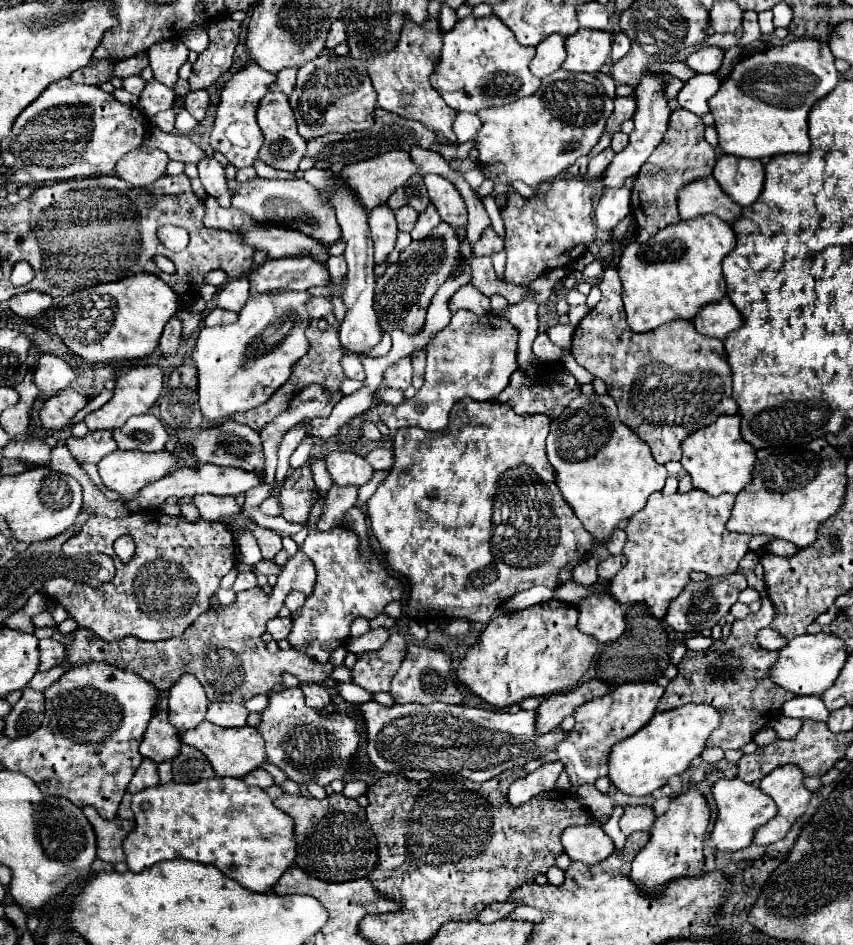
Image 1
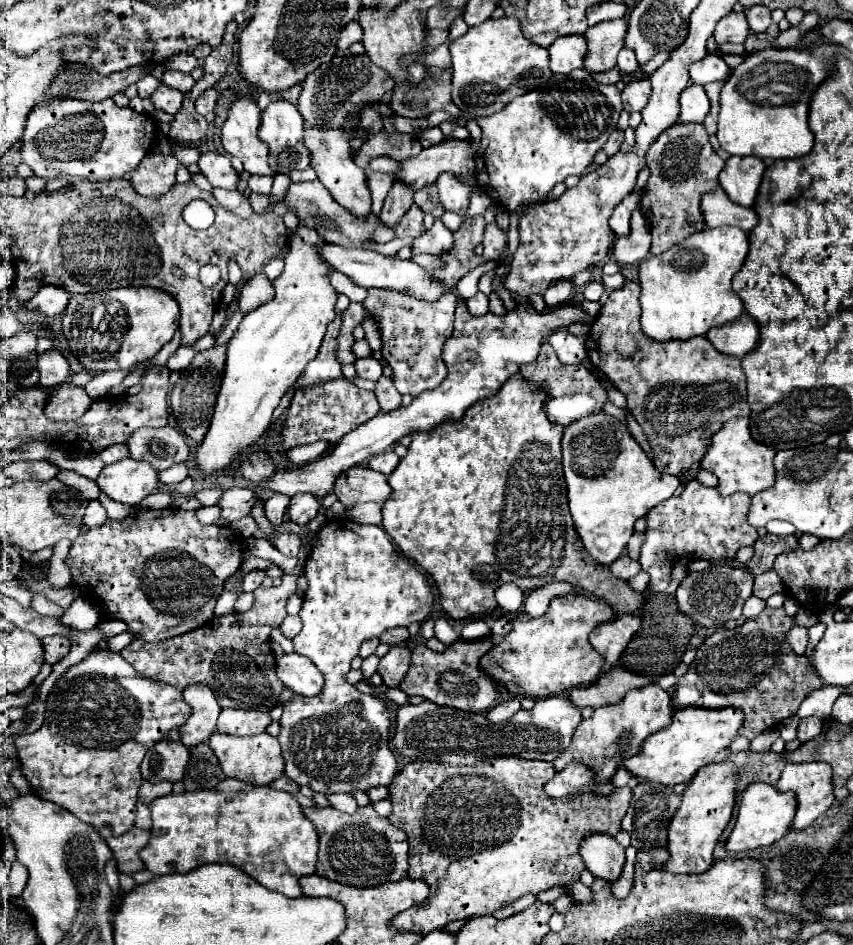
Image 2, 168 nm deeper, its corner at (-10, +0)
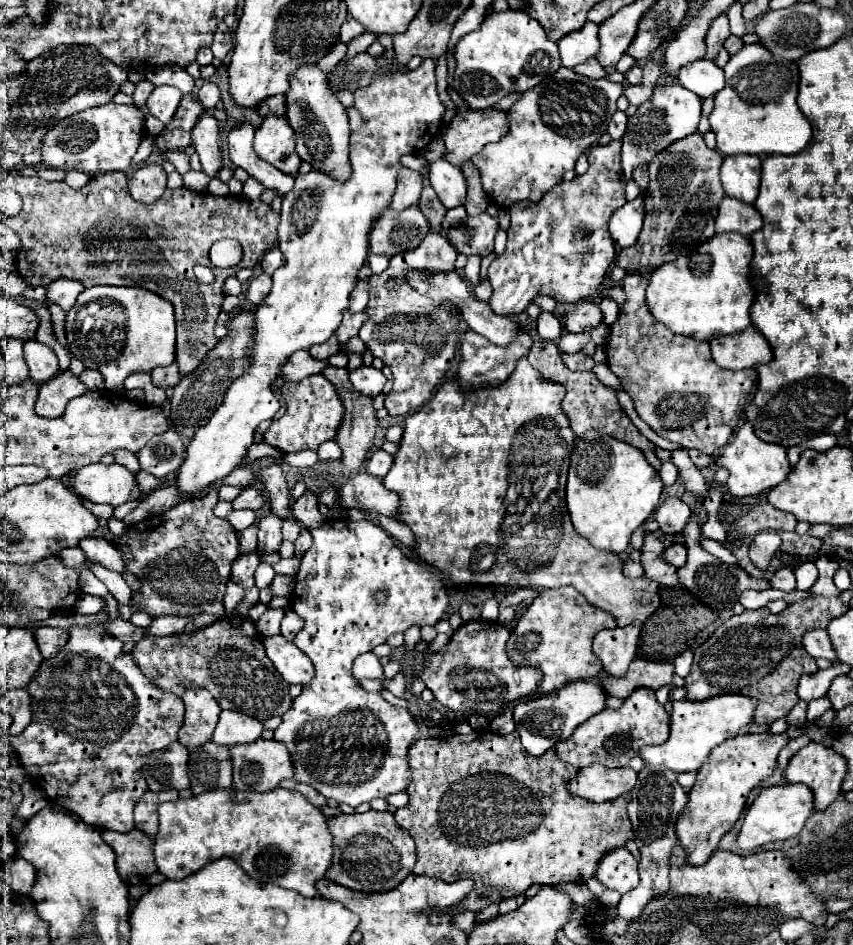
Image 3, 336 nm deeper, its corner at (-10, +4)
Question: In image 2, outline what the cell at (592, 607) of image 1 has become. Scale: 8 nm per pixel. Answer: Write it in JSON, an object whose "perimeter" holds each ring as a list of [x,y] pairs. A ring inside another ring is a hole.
{"perimeter":[[[623,614],[623,616],[615,616],[611,622],[599,624],[591,636],[589,642],[591,646],[605,656],[605,660],[609,664],[615,664],[621,656],[621,652],[625,650],[625,646],[629,644],[631,636],[639,630],[641,620],[633,614]]]}

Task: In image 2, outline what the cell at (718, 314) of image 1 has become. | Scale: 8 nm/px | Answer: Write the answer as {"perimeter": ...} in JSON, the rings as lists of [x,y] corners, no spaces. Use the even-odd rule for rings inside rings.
{"perimeter":[[[743,314],[739,320],[731,320],[731,324],[723,324],[723,328],[711,328],[707,332],[707,340],[723,354],[743,358],[749,354],[759,340],[759,326],[751,316]]]}

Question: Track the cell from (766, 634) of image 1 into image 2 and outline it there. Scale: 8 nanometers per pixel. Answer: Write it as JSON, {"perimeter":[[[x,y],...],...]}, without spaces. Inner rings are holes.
{"perimeter":[[[795,626],[787,632],[787,644],[791,644],[791,650],[795,650],[799,656],[805,654],[807,648],[807,628]]]}

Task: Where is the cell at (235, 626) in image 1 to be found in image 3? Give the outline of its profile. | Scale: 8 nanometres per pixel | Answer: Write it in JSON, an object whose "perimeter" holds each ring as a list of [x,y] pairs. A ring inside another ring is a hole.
{"perimeter":[[[227,616],[193,634],[145,638],[135,644],[131,654],[151,684],[165,692],[181,698],[189,688],[205,688],[221,704],[221,710],[237,708],[243,714],[265,720],[283,716],[291,708],[293,698],[289,696],[289,684],[265,656],[265,648],[259,640],[259,632],[251,620]]]}

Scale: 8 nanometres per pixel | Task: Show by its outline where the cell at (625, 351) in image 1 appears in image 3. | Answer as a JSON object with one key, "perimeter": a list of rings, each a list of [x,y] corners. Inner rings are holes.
{"perimeter":[[[627,274],[623,278],[623,290],[627,300],[619,306],[619,320],[611,326],[607,340],[607,362],[611,372],[621,380],[639,418],[653,432],[683,448],[715,454],[735,432],[749,402],[757,372],[753,368],[737,372],[719,368],[711,358],[709,344],[687,340],[687,336],[679,336],[653,320],[645,302],[645,276]]]}

